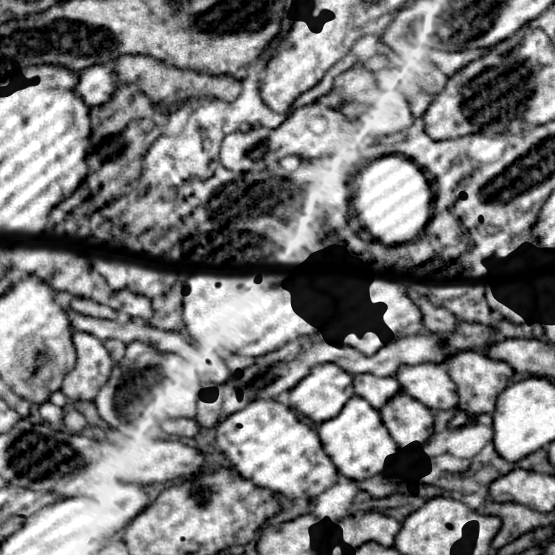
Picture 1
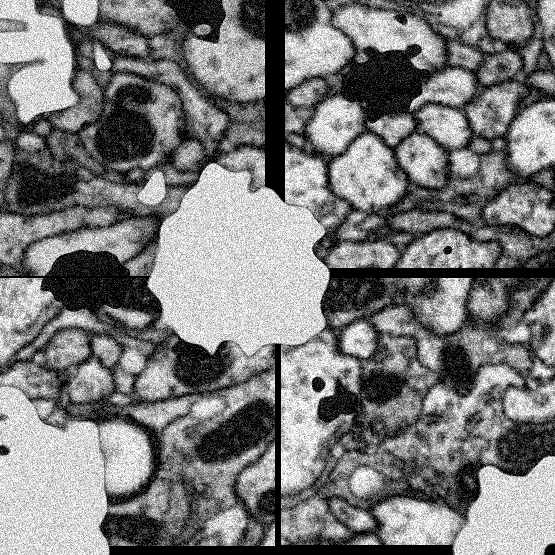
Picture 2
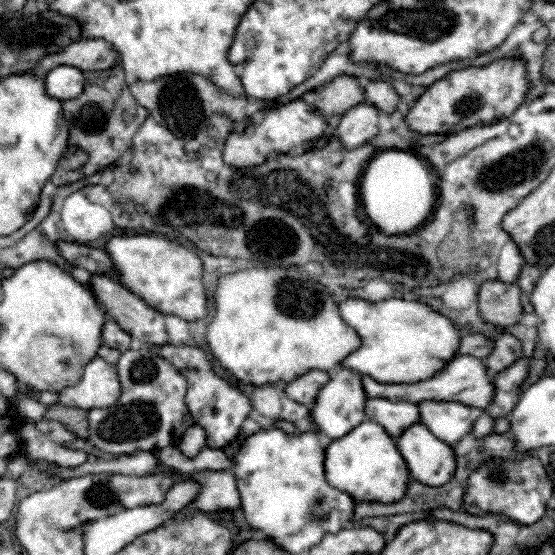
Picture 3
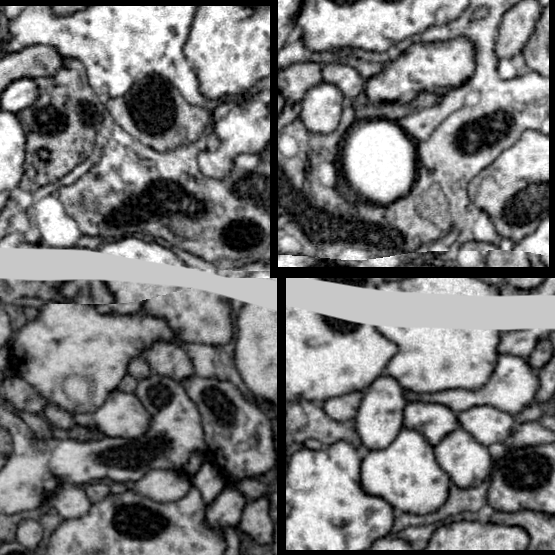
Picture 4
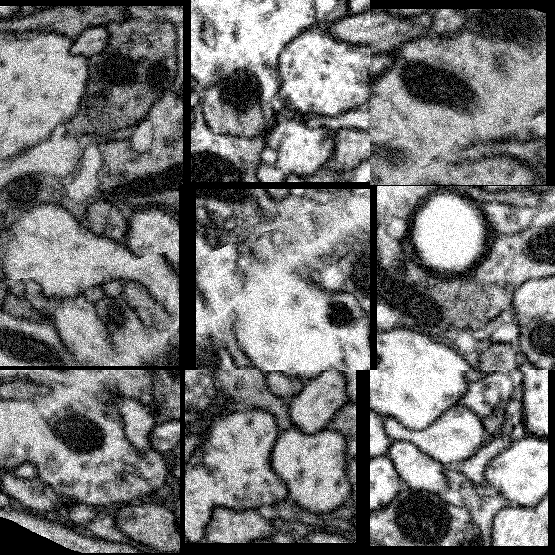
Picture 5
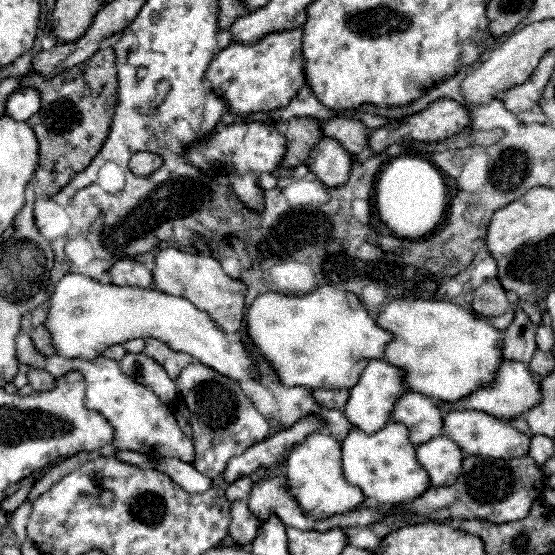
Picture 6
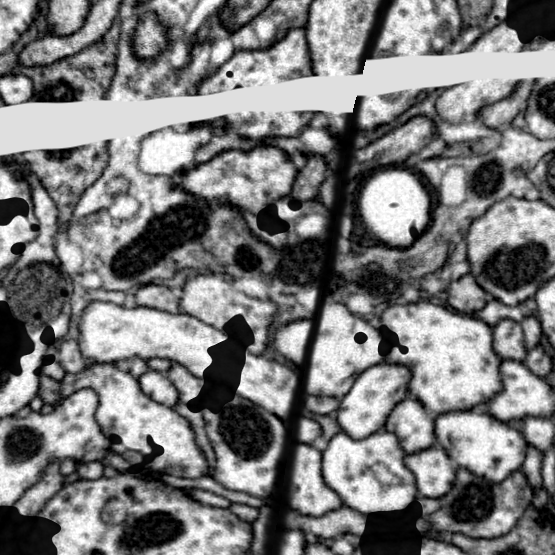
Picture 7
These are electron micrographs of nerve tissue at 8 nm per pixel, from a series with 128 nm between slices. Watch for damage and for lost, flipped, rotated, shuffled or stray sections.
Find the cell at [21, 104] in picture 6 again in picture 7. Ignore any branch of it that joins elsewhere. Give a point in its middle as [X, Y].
[15, 90]

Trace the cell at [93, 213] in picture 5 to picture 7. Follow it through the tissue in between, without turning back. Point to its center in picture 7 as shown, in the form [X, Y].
[160, 298]

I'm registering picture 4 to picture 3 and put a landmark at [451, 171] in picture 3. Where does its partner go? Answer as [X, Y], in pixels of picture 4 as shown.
[424, 137]

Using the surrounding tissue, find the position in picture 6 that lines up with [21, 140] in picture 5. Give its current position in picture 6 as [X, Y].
[3, 213]

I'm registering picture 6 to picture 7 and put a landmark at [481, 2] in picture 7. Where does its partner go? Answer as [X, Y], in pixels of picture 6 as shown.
[499, 20]

